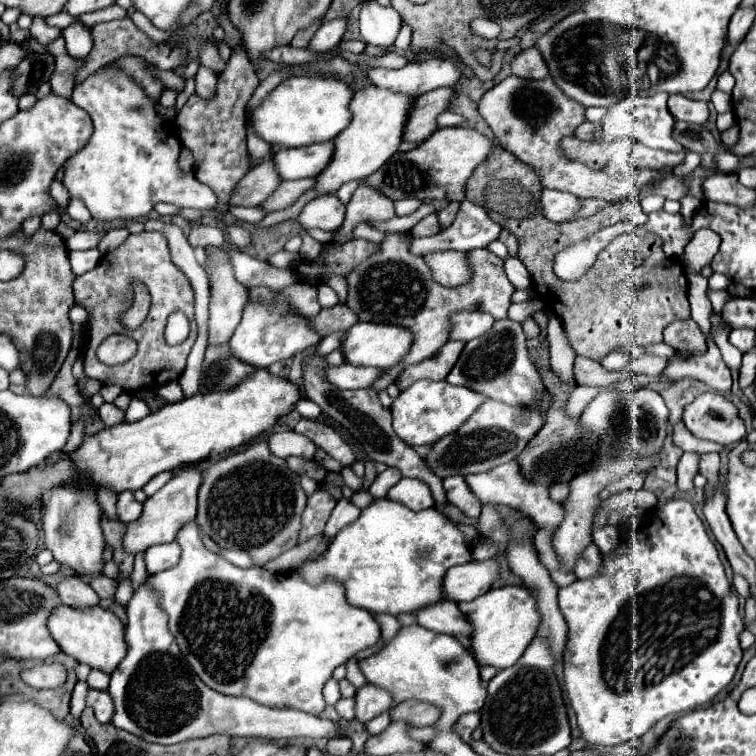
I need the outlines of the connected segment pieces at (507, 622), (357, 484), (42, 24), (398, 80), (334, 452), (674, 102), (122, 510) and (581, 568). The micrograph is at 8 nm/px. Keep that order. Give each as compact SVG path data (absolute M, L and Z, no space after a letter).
M525 586L493 588L471 602L459 602L459 608L471 620L471 624L475 624L475 636L471 636L475 660L479 664L489 664L499 670L513 666L521 658L541 624L537 600L533 592Z
M343 468L341 471L342 477L344 479L345 484L351 488L354 492L360 491L361 486L363 484L363 478L359 478L354 474L352 469L349 468Z
M33 18L33 24L31 24L31 36L39 42L39 44L47 44L47 42L51 42L51 40L55 40L55 38L59 38L61 36L61 28L57 28L57 26L49 26L47 22L45 22L45 18Z
M429 58L423 62L411 62L399 70L373 68L367 72L367 76L373 84L417 96L435 88L455 86L461 80L461 70L451 60Z
M301 418L295 426L295 432L307 436L315 446L325 450L331 458L335 458L343 466L349 466L349 464L355 462L355 456L353 456L351 448L347 446L347 442L331 426L317 422L317 420Z
M671 94L667 100L667 108L675 120L693 122L693 124L705 124L709 118L709 110L705 102L689 100L679 94Z
M121 492L117 496L117 518L121 522L129 522L129 520L137 520L141 516L143 506L133 498L131 492Z
M589 544L575 562L575 576L577 578L593 576L595 570L599 570L599 564L601 564L601 552L599 548L595 548L595 544Z

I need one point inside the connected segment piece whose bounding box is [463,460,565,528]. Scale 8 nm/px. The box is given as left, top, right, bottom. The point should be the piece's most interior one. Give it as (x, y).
(503, 485)

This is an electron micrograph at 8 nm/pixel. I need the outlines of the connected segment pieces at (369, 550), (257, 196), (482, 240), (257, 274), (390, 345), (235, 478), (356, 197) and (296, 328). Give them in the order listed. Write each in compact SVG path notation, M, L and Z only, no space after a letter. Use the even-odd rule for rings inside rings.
M379 498L371 506L361 510L361 516L331 540L323 556L301 564L299 572L309 584L319 584L327 576L339 580L347 590L347 602L353 606L361 606L371 612L385 612L391 616L399 616L399 614L415 614L425 606L445 600L443 596L445 572L455 564L467 564L471 560L473 560L471 546L465 542L459 524L441 516L437 508L411 512L407 506L399 502Z
M269 158L249 170L237 184L229 206L261 206L281 184L275 162Z
M463 200L451 228L435 236L413 238L411 252L419 256L423 252L433 252L433 250L469 252L475 248L487 248L487 244L499 238L501 230L503 228L497 222L493 222L481 206L471 204L469 200Z
M237 248L225 250L225 252L231 258L231 266L233 266L235 278L239 282L243 282L247 288L251 288L251 286L283 288L283 286L295 284L295 276L291 274L291 270L273 268L267 262L259 262L259 260L251 258L249 254L237 250Z
M357 322L345 336L341 352L355 366L391 368L411 348L413 332L397 324Z
M265 440L245 450L233 452L203 470L199 486L197 524L203 534L227 550L245 550L255 566L265 566L285 550L297 544L301 514L307 506L307 494L283 458L271 454Z
M359 184L359 188L355 190L351 202L347 204L347 218L343 222L343 226L337 230L337 238L335 242L345 242L347 236L351 234L351 230L359 224L359 222L367 222L367 220L387 220L395 216L393 210L393 200L387 198L383 192L379 192L373 186L367 184Z
M279 298L271 306L261 304L247 304L243 310L243 320L237 326L233 338L229 340L229 352L233 358L255 366L255 368L267 368L277 360L287 360L295 356L297 352L305 352L311 346L319 342L319 334L315 334L309 328L309 320L301 316L293 316L289 312L289 306ZM255 362L255 364L251 364Z

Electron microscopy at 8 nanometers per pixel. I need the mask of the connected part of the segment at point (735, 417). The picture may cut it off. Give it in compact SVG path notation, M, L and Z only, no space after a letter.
M719 392L697 396L685 406L683 422L693 436L719 444L735 444L745 436L745 424L737 408Z

